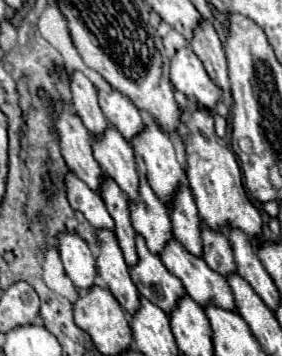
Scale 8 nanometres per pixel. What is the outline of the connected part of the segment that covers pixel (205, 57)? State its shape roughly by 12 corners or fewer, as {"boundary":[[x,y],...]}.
{"boundary":[[200,18],[190,46],[210,78],[228,92],[224,48],[214,24]]}

